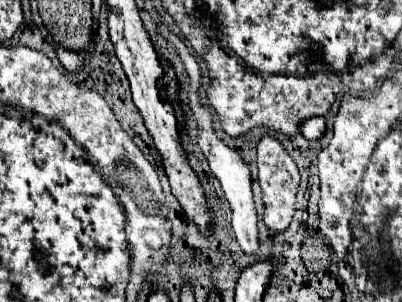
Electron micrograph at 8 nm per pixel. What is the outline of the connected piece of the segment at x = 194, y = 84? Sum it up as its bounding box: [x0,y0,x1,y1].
[159,27,259,255]

